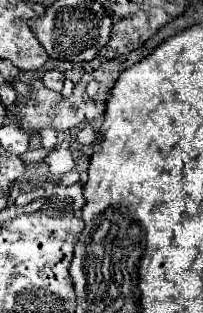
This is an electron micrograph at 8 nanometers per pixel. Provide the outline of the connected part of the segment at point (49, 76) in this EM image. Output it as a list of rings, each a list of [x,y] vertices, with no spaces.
[[[46,71],[44,73],[44,77],[42,77],[42,83],[48,87],[48,89],[52,89],[52,91],[62,91],[62,83],[64,83],[64,75],[60,73],[60,71]]]

